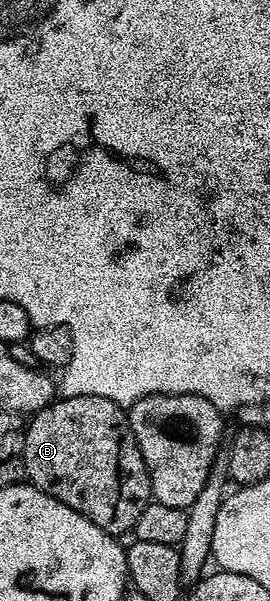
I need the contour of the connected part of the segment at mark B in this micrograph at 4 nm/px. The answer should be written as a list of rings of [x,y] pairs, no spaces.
[[[73,395],[67,399],[58,397],[44,409],[33,412],[32,418],[25,424],[20,458],[24,463],[27,480],[33,483],[35,487],[40,488],[41,491],[48,493],[52,497],[56,497],[56,501],[68,505],[68,509],[76,509],[76,513],[88,517],[88,521],[92,521],[92,525],[104,529],[115,537],[122,537],[125,531],[126,534],[133,532],[136,521],[140,521],[140,513],[144,513],[146,506],[152,502],[150,474],[144,465],[144,457],[140,453],[140,445],[132,433],[132,425],[130,424],[130,416],[127,408],[121,407],[116,401],[108,401],[108,397],[92,397],[91,395]]]

